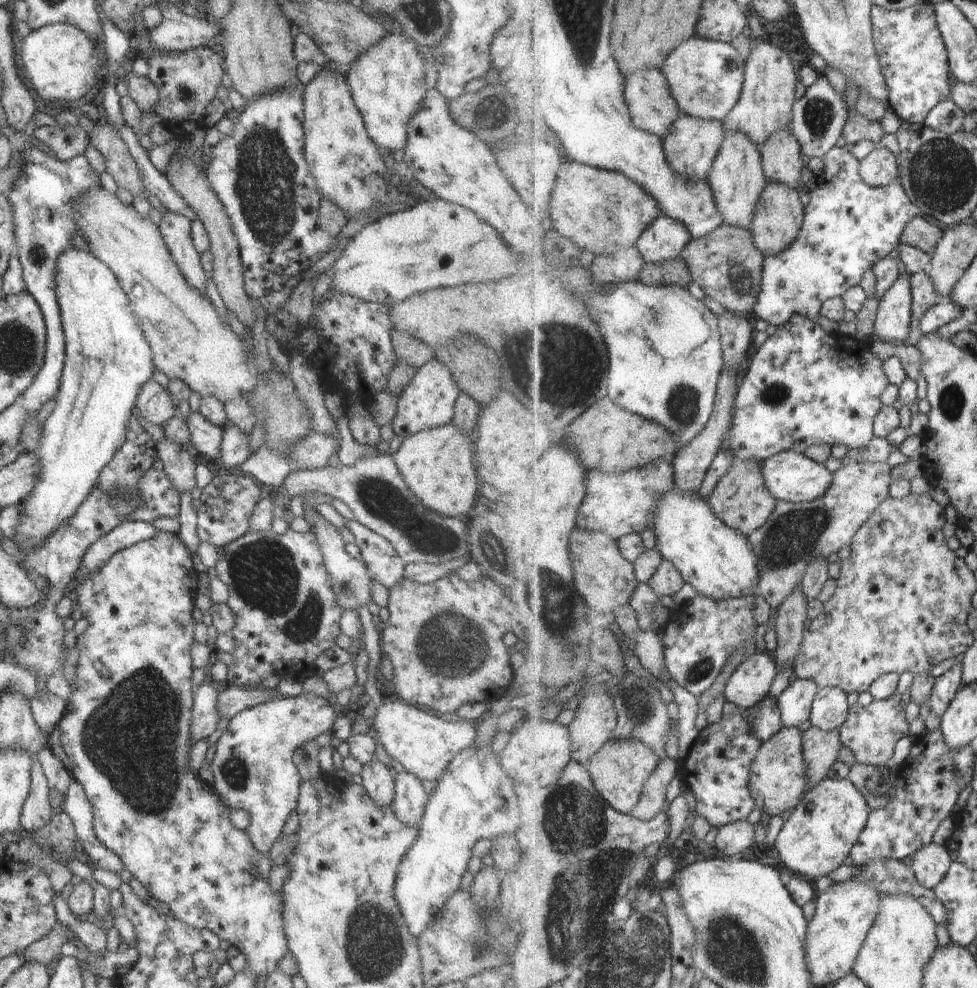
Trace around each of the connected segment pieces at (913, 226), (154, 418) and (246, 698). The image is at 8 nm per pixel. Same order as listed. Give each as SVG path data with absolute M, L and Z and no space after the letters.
M924 216L916 217L907 226L902 242L921 248L924 252L934 256L945 232L940 226L931 224Z
M150 377L141 386L135 404L146 420L158 426L167 425L175 416L176 408L169 391L156 382L154 377Z
M224 685L220 687L220 692L217 698L217 711L220 718L234 718L239 712L244 709L265 703L268 700L276 700L280 698L278 688L270 690L270 688L258 687L232 687Z

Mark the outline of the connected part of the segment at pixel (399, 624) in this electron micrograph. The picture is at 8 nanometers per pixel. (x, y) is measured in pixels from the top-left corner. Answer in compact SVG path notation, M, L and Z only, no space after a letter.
M455 572L447 573L432 583L417 583L416 581L402 579L398 584L392 585L389 588L389 601L387 605L390 616L386 622L385 629L382 630L380 635L380 648L382 649L382 653L383 655L388 655L388 658L392 660L393 666L393 681L389 686L389 693L399 697L406 703L420 706L429 712L439 714L443 717L455 714L454 712L466 702L472 702L472 704L474 704L474 702L487 702L501 706L518 704L522 700L521 684L523 682L523 666L521 662L516 662L516 658L518 658L518 654L516 654L516 656L514 656L514 666L510 668L510 664L508 664L510 650L504 646L502 636L504 636L506 632L514 632L514 634L522 640L525 630L522 630L522 628L516 624L516 620L510 616L510 612L513 614L513 610L510 608L512 602L507 602L506 596L505 590L501 586L498 586L498 584L494 584L488 576L483 576L478 580L469 582L460 579Z

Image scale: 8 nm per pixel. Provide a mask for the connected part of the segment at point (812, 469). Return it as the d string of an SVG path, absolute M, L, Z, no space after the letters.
M784 450L768 460L762 462L765 477L767 478L767 487L769 491L778 499L785 501L794 501L805 503L822 499L835 482L835 474L827 465L804 453L795 450Z

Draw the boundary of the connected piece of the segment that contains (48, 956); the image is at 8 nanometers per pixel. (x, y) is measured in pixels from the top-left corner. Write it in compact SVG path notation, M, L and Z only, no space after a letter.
M58 923L44 938L25 948L23 959L44 965L51 972L62 956L59 948L68 942L66 929L70 929L67 924Z

